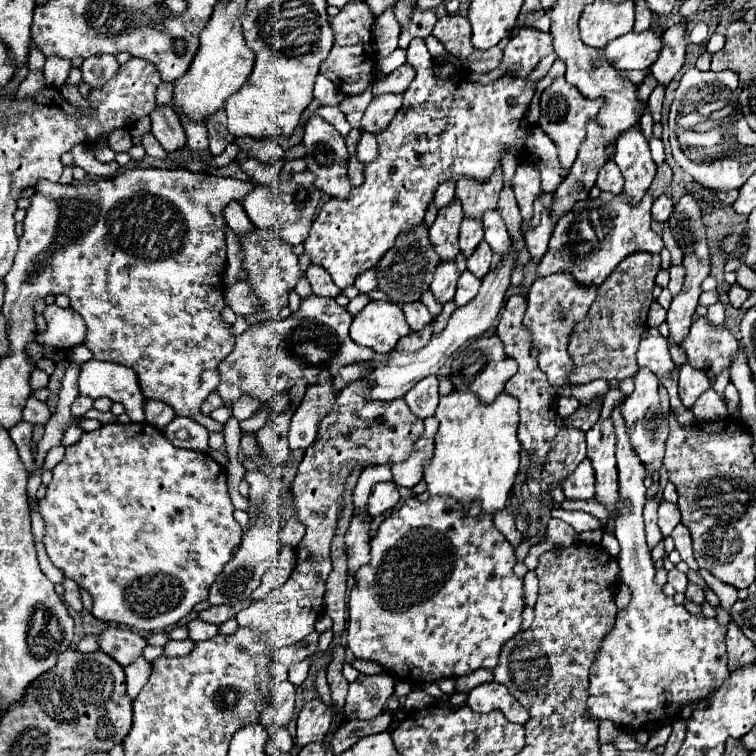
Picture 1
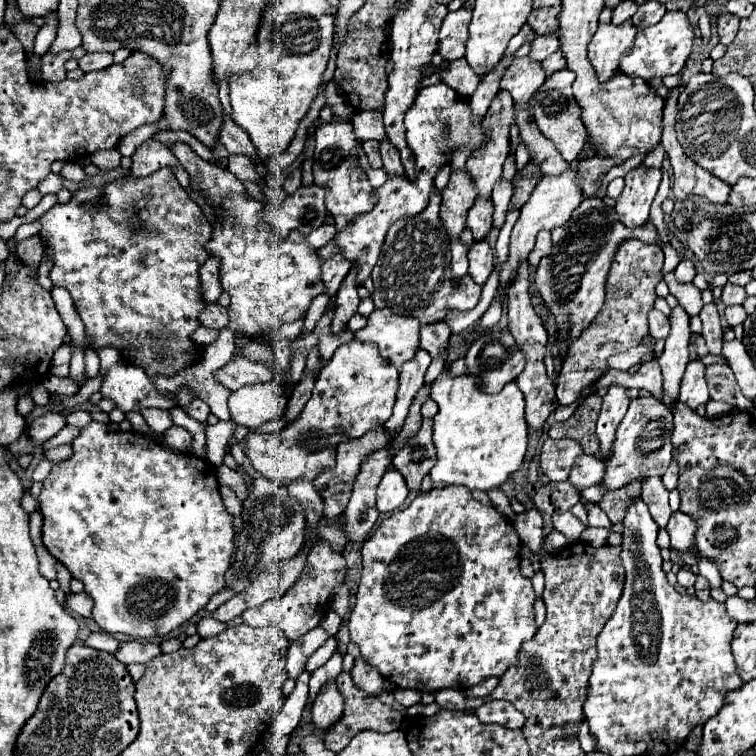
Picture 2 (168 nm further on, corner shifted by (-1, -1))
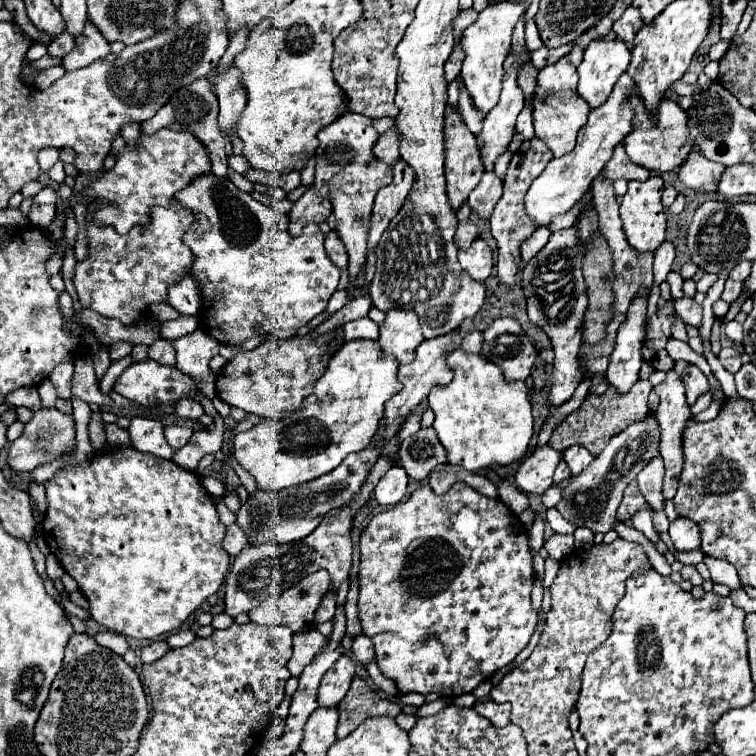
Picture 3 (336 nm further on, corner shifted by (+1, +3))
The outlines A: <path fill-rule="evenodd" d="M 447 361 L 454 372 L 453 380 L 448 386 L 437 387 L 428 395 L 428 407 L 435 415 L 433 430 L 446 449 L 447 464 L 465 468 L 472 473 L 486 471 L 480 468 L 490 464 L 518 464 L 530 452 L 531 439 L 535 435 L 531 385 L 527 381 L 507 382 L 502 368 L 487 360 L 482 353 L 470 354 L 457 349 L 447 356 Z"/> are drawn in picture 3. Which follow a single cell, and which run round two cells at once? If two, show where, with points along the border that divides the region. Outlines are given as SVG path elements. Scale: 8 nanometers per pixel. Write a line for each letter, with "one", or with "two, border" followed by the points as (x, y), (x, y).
A: one

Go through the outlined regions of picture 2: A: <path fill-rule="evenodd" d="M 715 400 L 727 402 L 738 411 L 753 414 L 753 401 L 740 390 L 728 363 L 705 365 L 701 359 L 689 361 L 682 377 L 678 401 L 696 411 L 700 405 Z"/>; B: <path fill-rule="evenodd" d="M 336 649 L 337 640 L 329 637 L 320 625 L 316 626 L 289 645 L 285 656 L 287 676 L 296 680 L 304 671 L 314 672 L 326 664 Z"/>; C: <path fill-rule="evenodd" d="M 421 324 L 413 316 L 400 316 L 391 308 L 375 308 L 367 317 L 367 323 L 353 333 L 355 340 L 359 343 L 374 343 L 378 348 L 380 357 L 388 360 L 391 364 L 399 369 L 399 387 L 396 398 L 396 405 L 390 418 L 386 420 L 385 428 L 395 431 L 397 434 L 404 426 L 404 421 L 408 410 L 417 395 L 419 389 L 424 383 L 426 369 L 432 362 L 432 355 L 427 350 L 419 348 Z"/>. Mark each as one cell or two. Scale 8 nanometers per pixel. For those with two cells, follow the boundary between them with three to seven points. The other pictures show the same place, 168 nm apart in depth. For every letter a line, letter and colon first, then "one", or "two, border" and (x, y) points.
A: two, border (705, 365), (704, 378), (710, 398)
B: two, border (328, 636), (307, 659), (304, 665), (305, 670)
C: two, border (418, 346), (412, 356), (399, 369)

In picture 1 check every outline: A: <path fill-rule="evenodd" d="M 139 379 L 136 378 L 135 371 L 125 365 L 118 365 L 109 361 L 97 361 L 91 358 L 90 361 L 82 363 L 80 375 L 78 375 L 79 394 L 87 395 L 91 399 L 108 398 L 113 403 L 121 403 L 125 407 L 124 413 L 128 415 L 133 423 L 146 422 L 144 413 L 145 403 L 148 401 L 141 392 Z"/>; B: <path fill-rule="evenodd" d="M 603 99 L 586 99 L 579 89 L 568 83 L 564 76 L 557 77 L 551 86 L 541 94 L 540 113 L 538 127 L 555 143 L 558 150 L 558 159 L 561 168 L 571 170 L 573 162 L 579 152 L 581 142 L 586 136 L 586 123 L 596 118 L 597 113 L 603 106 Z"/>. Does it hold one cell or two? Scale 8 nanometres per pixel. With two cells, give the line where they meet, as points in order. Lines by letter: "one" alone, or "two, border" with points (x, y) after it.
A: one
B: one

